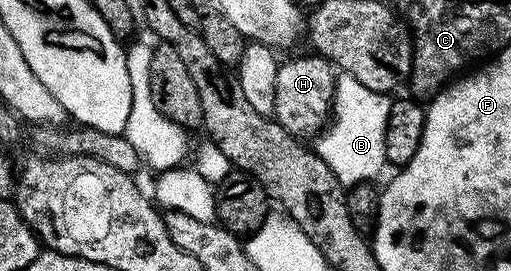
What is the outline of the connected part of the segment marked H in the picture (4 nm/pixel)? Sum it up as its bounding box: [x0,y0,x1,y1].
[273,53,336,137]

